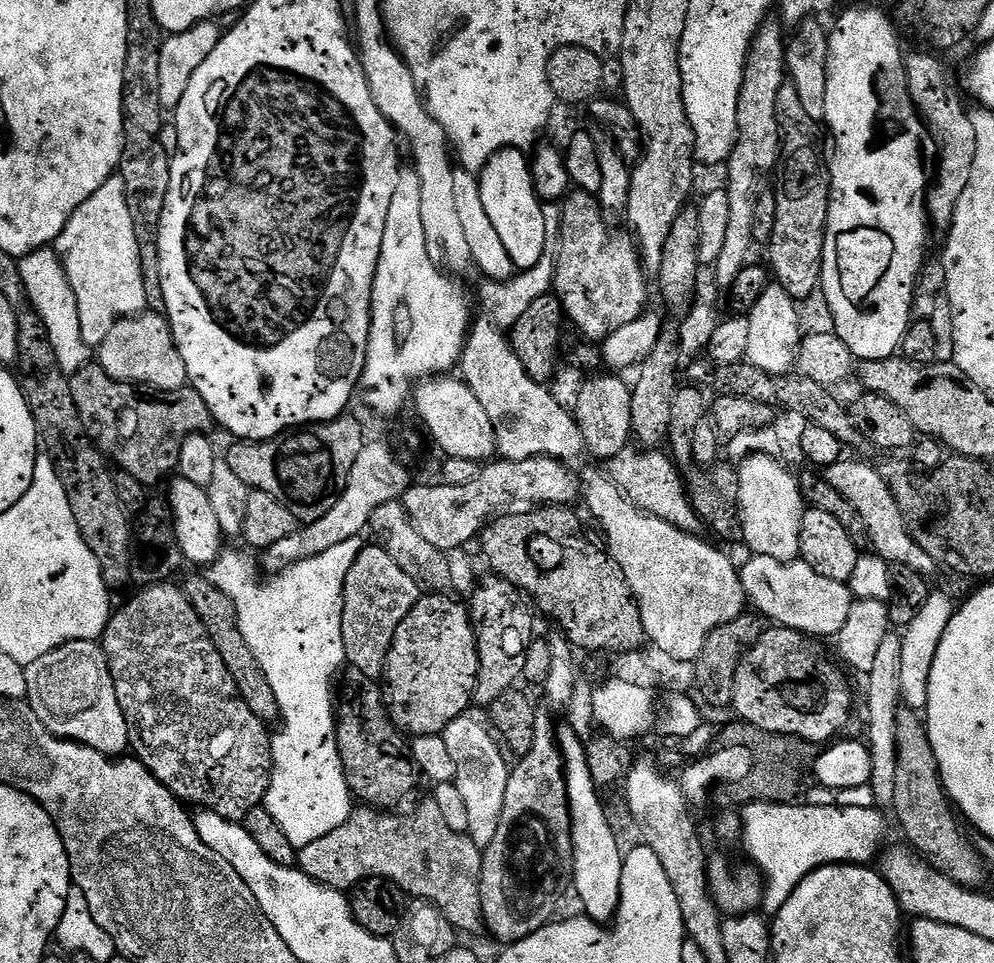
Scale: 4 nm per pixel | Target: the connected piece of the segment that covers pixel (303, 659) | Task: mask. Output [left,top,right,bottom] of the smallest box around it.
[206,536,365,850]

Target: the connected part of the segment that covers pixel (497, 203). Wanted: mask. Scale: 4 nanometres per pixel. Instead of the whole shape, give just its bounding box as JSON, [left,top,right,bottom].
[478,148,547,270]

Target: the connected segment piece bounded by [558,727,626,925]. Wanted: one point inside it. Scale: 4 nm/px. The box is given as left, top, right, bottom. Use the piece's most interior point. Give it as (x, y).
(597, 871)

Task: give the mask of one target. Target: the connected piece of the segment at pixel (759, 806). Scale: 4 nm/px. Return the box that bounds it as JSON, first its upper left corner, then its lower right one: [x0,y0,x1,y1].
[742,798,884,910]

